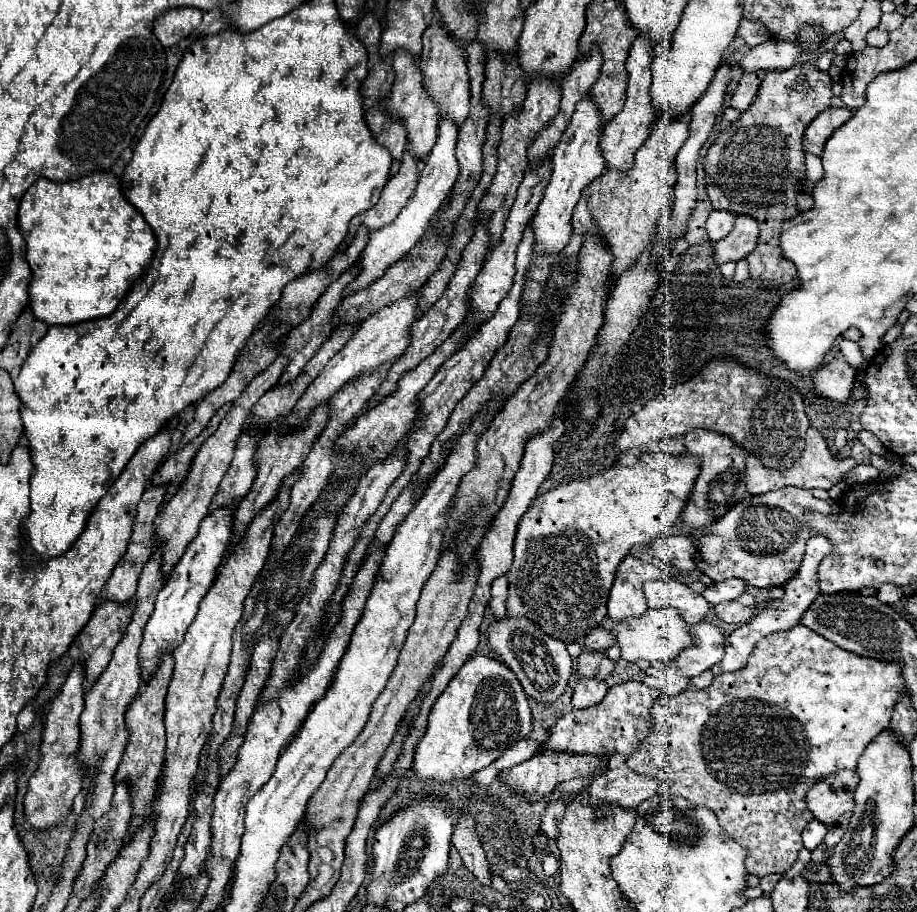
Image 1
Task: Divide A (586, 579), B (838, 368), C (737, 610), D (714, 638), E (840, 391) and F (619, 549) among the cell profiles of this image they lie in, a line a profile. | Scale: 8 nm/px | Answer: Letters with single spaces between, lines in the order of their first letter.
A F
B E
C
D

